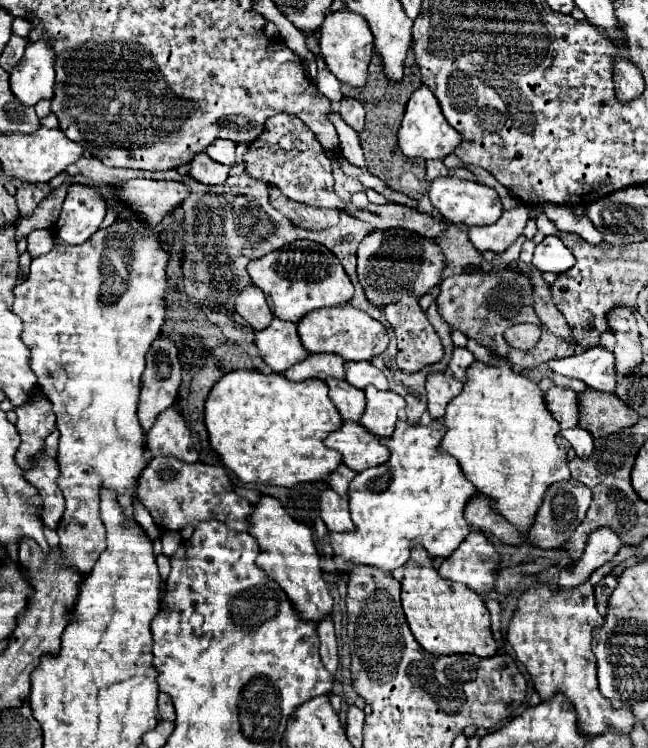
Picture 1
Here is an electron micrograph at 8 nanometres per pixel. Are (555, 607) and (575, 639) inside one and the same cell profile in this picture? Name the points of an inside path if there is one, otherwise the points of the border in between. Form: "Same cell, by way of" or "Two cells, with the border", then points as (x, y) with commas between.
Same cell, by way of (576, 637)

